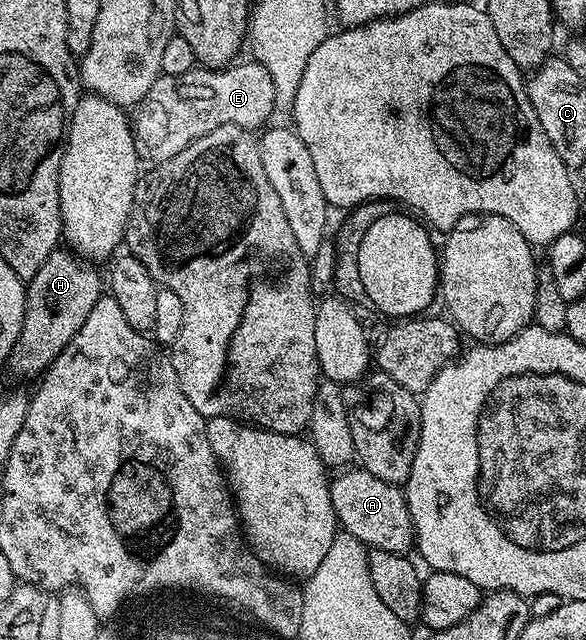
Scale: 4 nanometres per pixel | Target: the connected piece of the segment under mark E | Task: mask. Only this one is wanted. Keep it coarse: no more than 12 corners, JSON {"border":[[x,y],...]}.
{"border":[[264,65],[159,75],[129,116],[139,160],[275,114]]}

